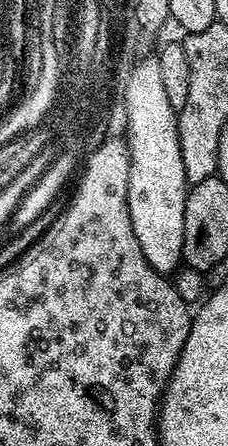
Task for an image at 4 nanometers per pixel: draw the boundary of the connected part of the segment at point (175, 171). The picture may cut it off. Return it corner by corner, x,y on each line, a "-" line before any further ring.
158,54
147,55
130,68
129,127
126,145
131,153
127,208
137,245
145,253
145,261
158,275
170,276
183,263
185,245
185,201
189,184
185,177
185,161
181,161
179,117
177,108
169,105
165,85
161,81

